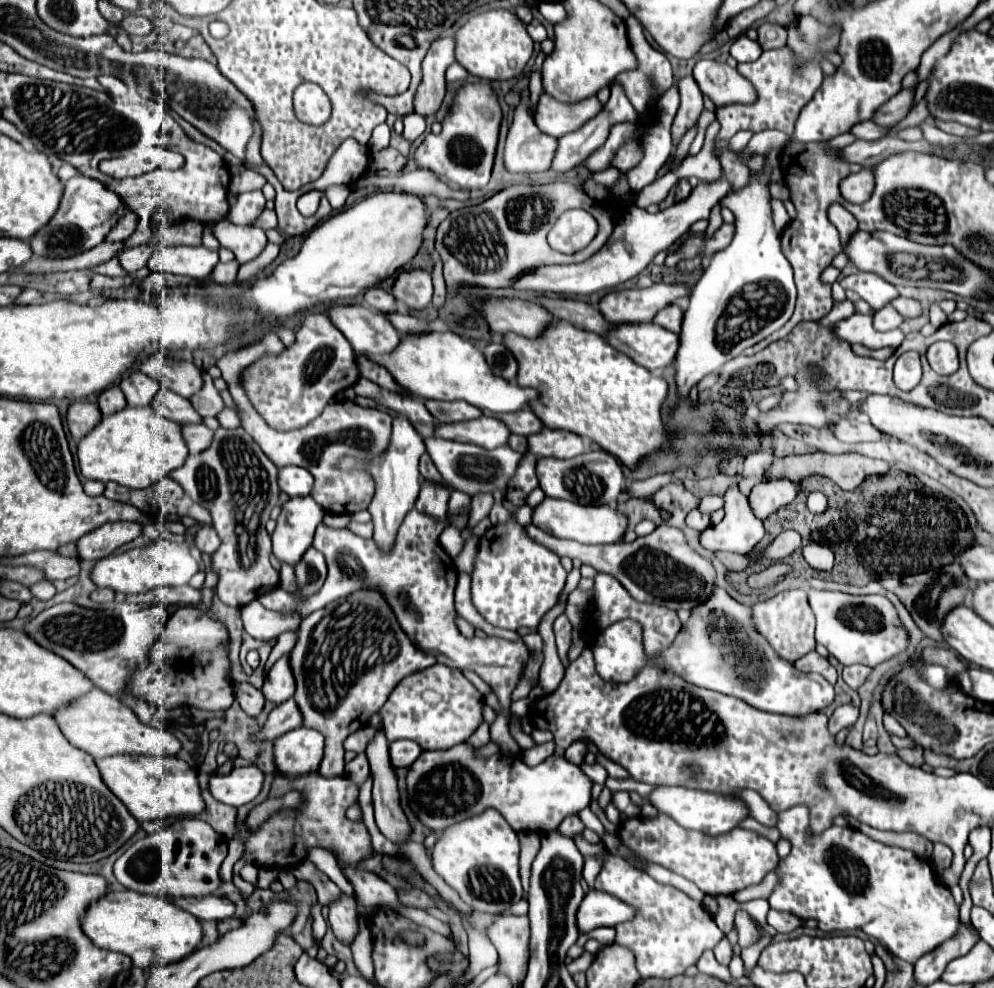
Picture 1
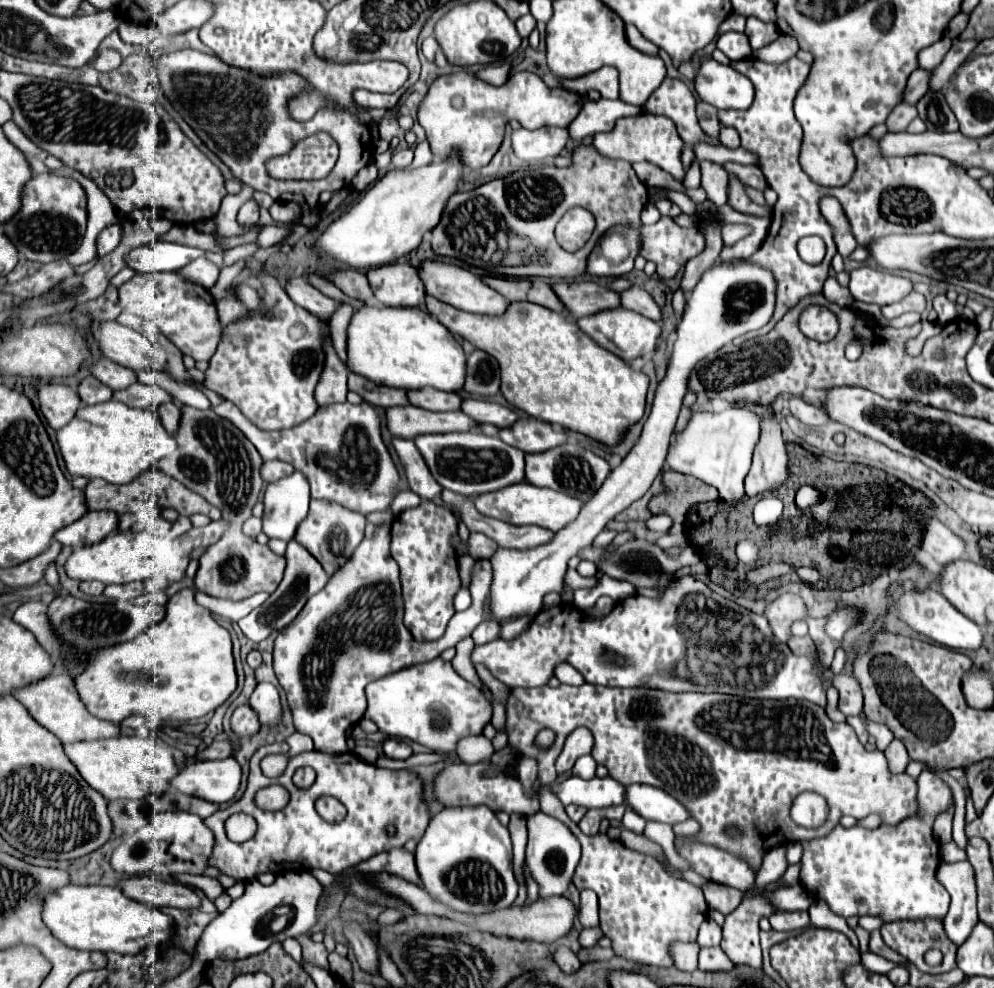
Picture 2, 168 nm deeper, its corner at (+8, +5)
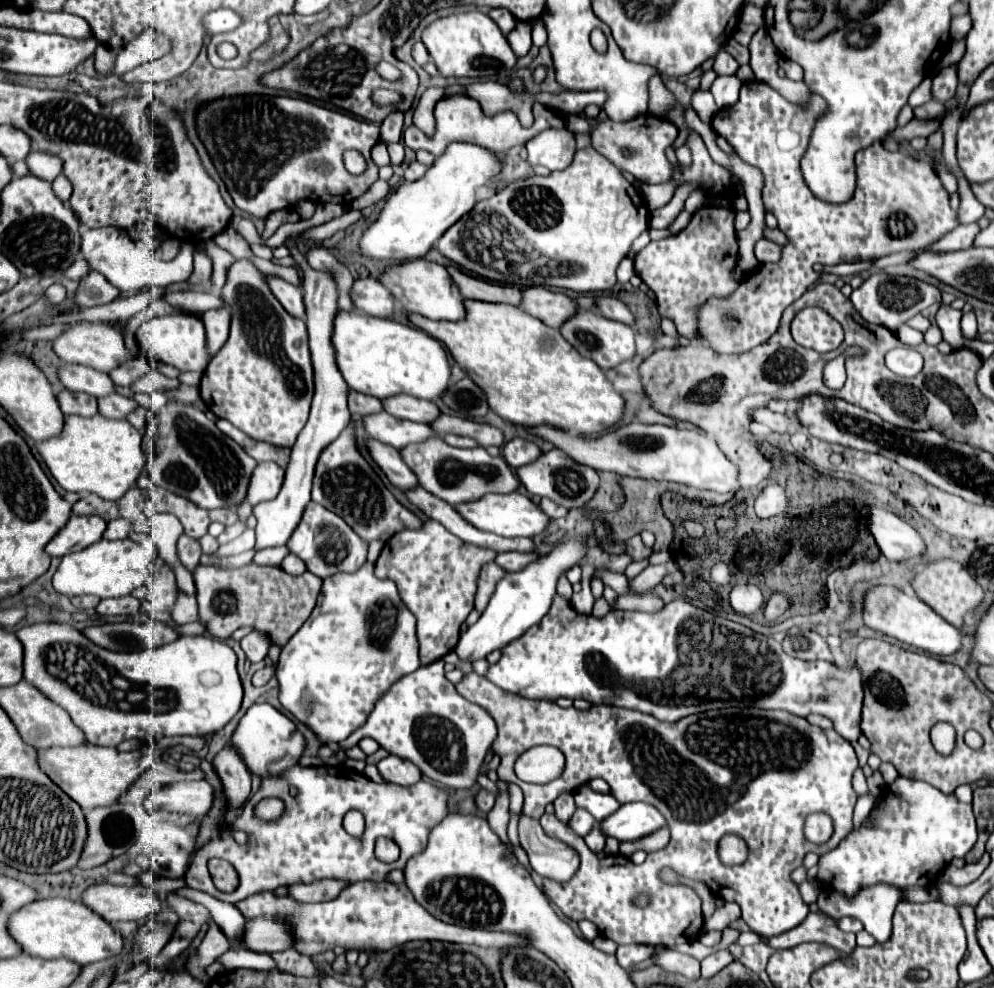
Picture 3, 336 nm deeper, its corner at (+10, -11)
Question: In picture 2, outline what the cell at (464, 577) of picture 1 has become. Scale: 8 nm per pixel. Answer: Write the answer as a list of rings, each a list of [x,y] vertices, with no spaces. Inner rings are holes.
[[[465,586],[459,588],[459,592],[455,594],[453,604],[455,604],[455,610],[466,610],[471,606],[471,594]]]

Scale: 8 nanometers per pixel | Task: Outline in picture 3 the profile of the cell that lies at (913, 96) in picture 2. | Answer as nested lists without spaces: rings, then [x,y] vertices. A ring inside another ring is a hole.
[[[957,64],[943,68],[937,76],[933,76],[933,98],[939,102],[947,102],[957,92]]]

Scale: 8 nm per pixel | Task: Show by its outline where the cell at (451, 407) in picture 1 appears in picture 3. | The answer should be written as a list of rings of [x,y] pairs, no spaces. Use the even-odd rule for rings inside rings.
[[[389,396],[389,400],[381,400],[385,404],[385,412],[395,418],[413,420],[413,422],[433,422],[441,412],[431,400],[417,400],[413,396]]]

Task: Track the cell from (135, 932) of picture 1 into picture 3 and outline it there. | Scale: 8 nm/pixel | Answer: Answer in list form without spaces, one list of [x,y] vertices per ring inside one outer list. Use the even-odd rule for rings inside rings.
[[[49,898],[35,900],[25,908],[19,908],[9,916],[9,934],[17,944],[21,944],[23,952],[37,958],[69,958],[81,966],[97,960],[105,960],[111,954],[119,954],[123,948],[123,938],[113,932],[109,922],[91,912],[81,902]]]

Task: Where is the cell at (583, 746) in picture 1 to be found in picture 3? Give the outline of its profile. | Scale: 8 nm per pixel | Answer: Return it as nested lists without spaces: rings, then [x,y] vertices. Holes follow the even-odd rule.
[[[561,794],[553,804],[555,804],[555,816],[557,816],[565,826],[569,826],[569,820],[571,820],[573,812],[577,810],[573,796],[571,796],[571,794]]]

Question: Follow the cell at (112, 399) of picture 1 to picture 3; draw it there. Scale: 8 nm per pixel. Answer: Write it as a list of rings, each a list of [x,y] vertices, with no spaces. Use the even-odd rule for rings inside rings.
[[[61,390],[57,394],[57,402],[59,408],[65,416],[69,414],[77,414],[77,416],[95,416],[97,414],[97,398],[89,396],[89,394],[81,394],[81,392],[69,392],[69,390]]]

